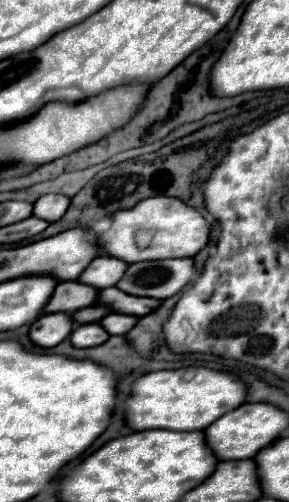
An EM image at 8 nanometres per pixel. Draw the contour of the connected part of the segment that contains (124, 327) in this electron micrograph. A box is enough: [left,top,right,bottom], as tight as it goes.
[101,312,137,336]

